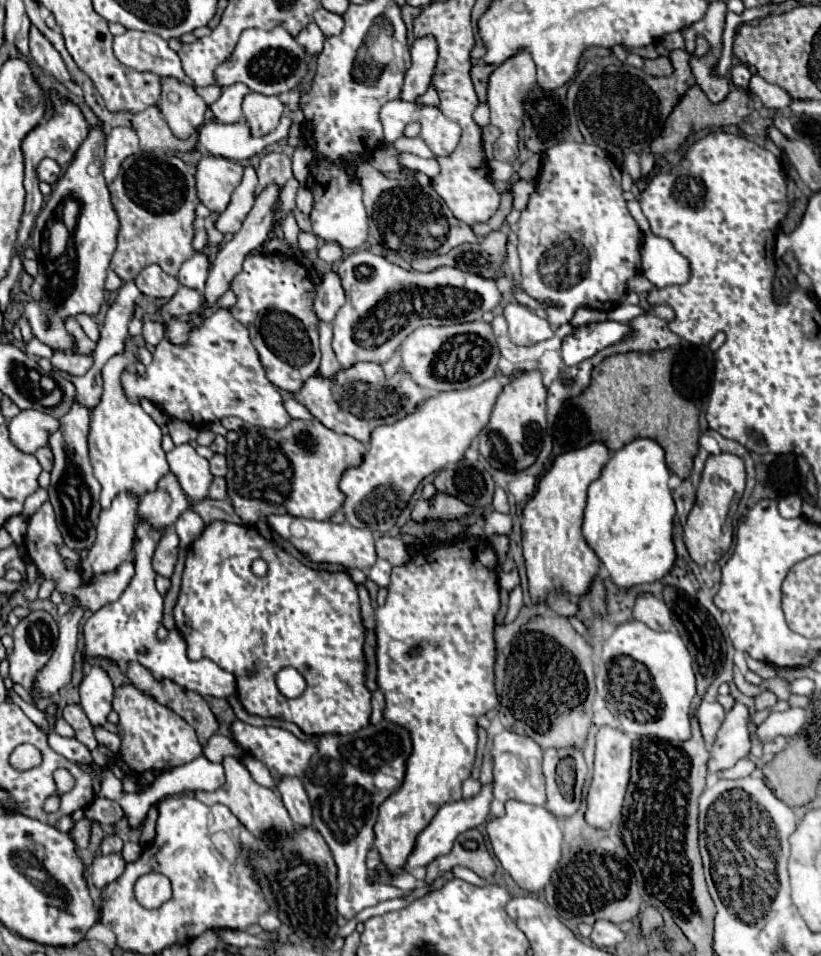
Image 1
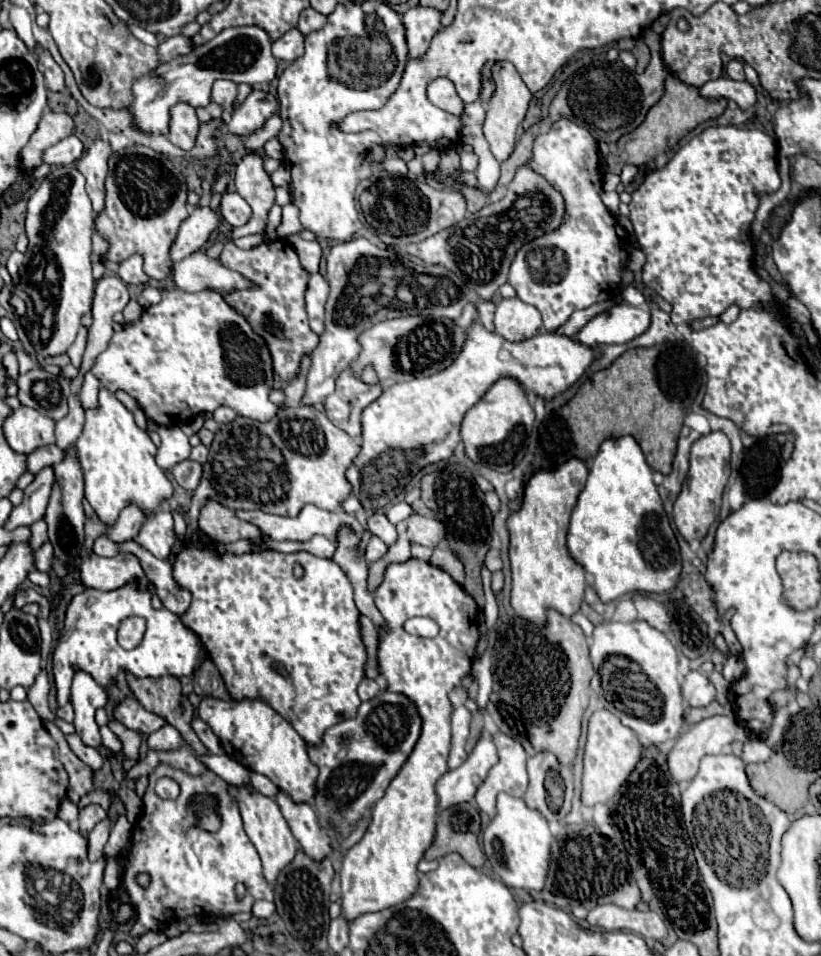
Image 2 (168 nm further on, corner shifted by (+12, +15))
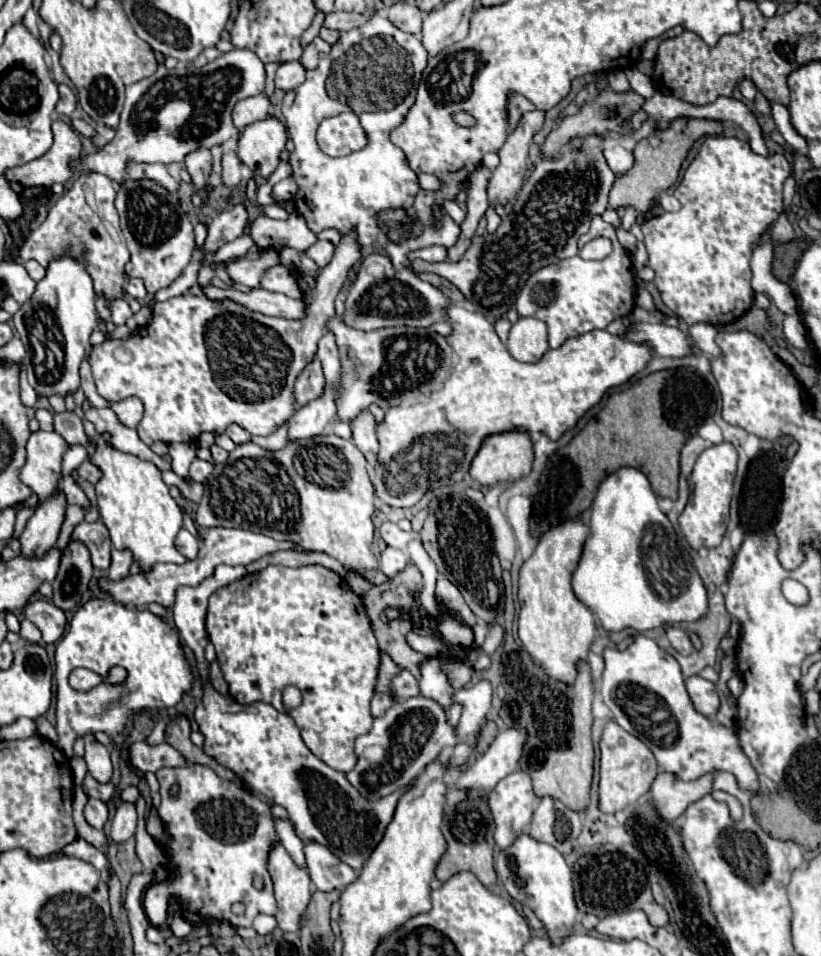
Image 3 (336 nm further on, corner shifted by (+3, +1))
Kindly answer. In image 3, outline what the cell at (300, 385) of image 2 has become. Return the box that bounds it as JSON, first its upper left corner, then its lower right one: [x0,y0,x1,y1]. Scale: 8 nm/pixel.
[252,425,286,451]

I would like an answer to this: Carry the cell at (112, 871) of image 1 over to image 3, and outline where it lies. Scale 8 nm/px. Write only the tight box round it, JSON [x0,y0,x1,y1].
[110,803,136,843]

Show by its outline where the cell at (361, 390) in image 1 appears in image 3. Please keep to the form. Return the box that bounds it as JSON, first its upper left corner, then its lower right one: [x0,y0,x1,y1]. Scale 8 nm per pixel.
[352,409,378,465]

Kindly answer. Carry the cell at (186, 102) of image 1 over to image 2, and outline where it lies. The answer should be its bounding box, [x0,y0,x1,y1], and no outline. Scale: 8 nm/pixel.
[169,105,199,149]

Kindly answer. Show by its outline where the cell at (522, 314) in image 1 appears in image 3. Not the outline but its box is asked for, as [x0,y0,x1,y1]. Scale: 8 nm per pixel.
[506,317,548,363]

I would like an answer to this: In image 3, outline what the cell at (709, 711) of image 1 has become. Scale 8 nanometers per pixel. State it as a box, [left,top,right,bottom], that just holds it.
[686,675,720,717]

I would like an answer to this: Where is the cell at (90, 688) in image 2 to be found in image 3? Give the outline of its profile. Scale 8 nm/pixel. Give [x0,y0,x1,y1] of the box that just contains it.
[84,733,112,783]

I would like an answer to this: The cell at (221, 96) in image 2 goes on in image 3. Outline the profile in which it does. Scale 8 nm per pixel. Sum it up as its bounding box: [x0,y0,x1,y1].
[232,93,270,131]

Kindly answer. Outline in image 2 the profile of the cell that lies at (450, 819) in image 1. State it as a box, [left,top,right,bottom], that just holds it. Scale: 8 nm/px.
[437,731,499,809]

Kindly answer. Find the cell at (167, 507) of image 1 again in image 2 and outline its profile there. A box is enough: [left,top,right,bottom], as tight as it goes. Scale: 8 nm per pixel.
[107,505,145,543]

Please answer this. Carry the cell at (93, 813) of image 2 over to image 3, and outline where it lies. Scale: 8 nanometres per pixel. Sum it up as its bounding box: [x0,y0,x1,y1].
[84,799,108,829]

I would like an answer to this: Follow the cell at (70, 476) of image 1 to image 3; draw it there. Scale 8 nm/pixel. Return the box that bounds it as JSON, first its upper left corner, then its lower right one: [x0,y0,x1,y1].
[52,539,94,611]

